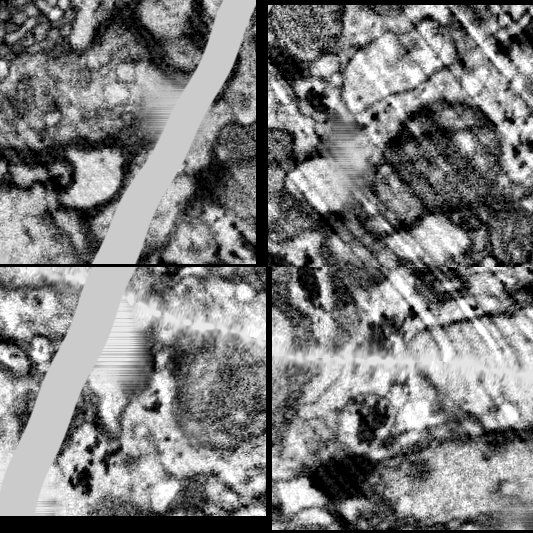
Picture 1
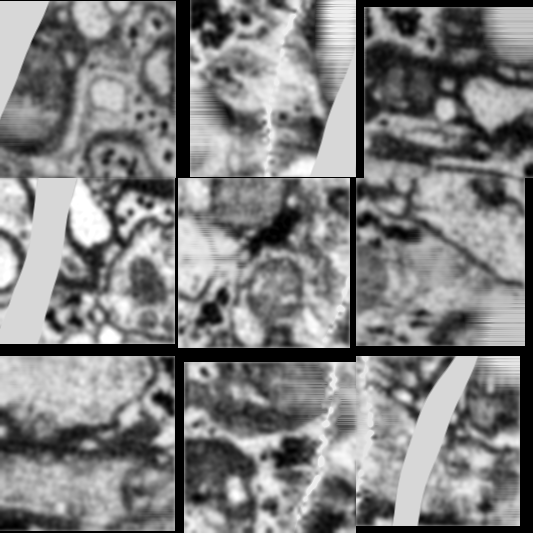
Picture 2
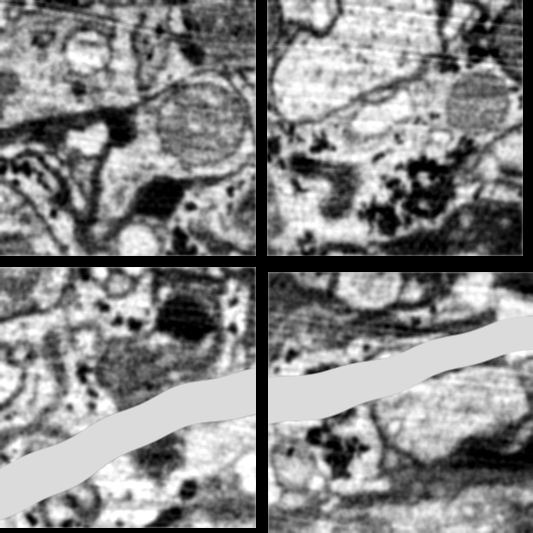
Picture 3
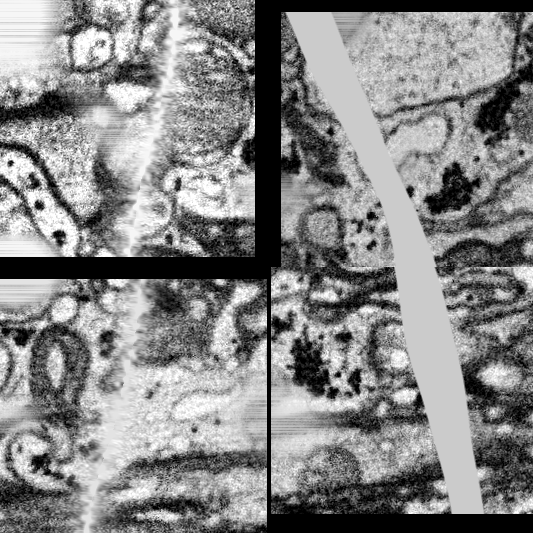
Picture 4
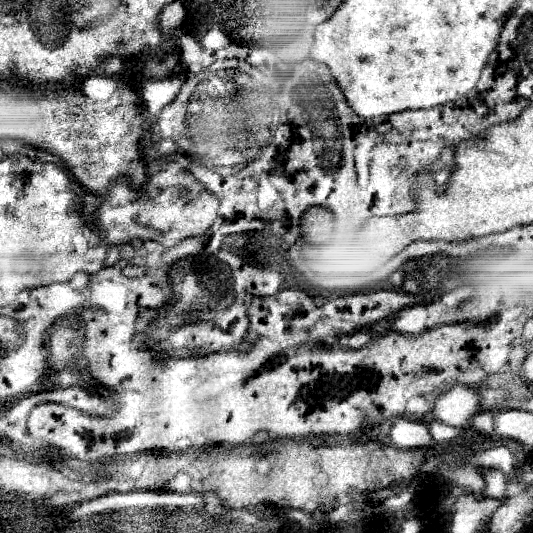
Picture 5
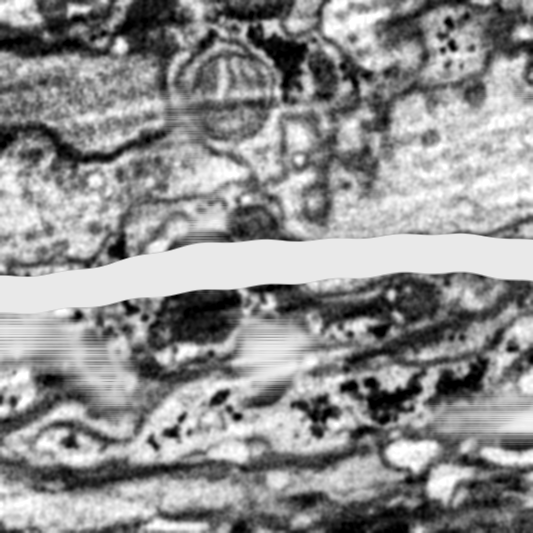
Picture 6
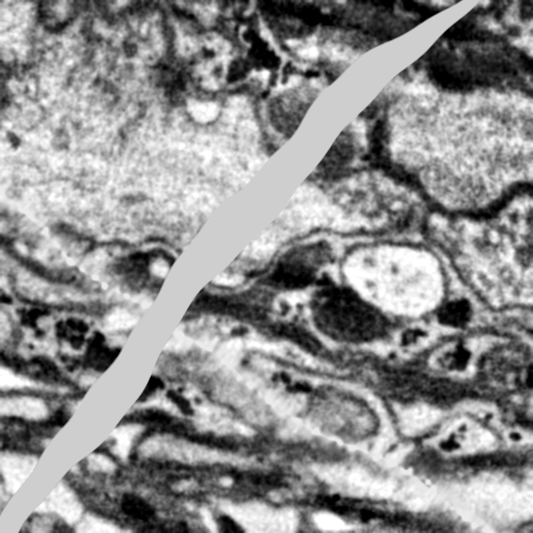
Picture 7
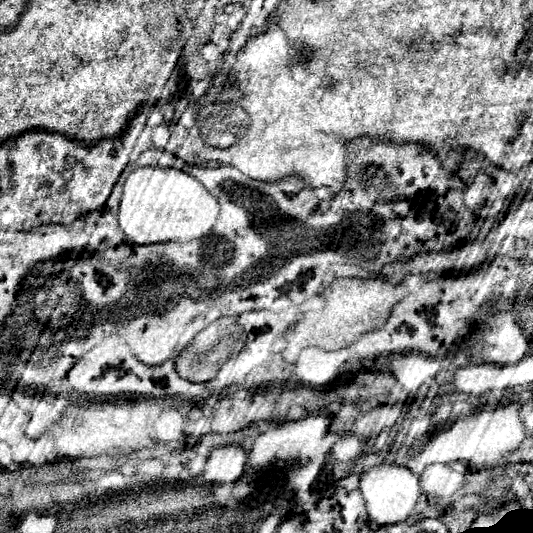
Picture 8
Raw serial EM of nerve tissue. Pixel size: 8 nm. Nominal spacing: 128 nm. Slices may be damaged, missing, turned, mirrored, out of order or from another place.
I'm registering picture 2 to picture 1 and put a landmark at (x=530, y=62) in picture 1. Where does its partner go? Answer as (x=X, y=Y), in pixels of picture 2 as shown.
(x=367, y=247)

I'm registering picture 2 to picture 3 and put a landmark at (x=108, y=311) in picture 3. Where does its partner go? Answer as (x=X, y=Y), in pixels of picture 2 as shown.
(x=60, y=329)

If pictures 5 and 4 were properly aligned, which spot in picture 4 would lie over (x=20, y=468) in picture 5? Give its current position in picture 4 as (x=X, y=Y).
(x=4, y=494)

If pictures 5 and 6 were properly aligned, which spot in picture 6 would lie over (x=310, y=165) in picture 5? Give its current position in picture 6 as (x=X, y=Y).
(x=310, y=147)

